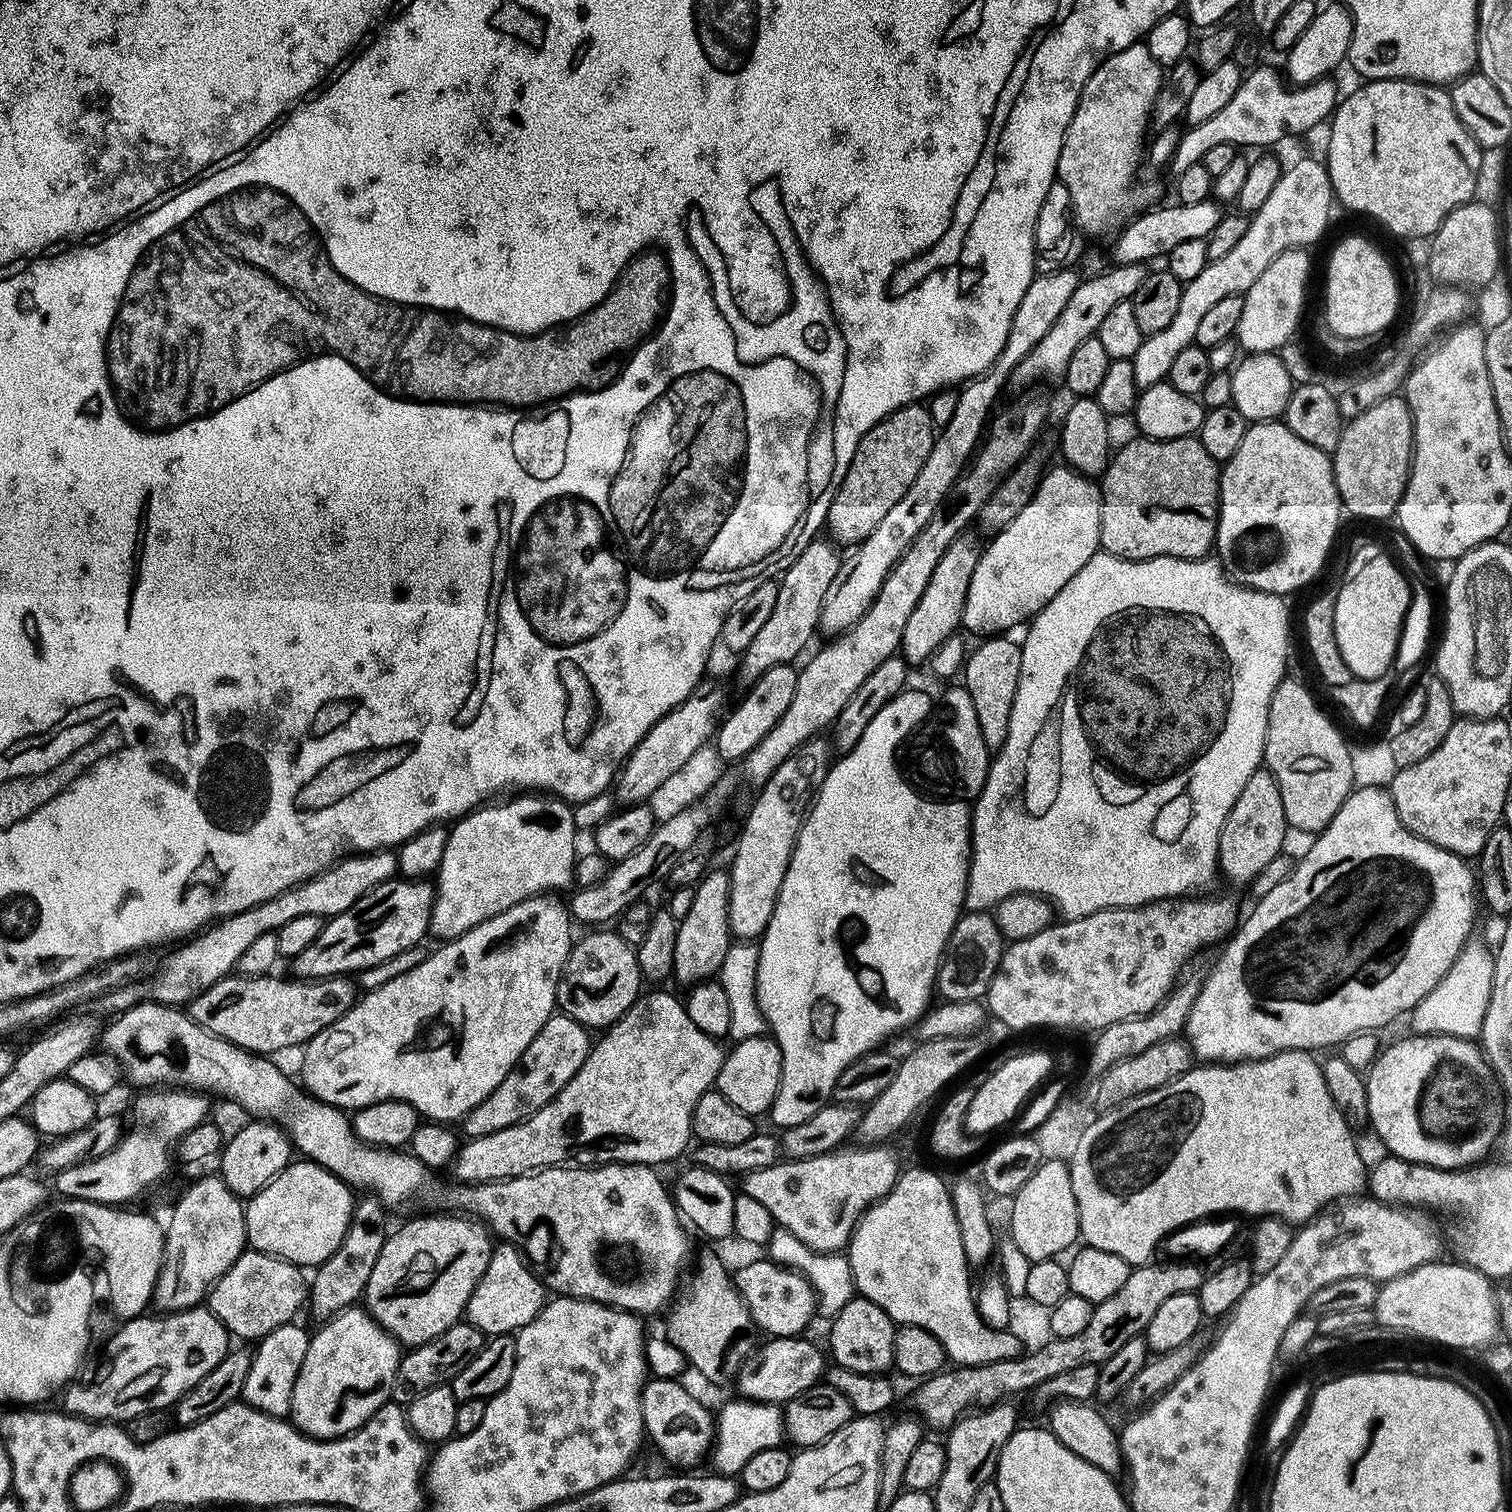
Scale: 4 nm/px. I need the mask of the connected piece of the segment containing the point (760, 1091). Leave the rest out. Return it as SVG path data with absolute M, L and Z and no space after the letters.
M771 1035L755 1036L754 1038L746 1038L745 1040L735 1041L725 1051L724 1061L716 1075L715 1091L722 1094L722 1098L726 1098L726 1102L738 1106L738 1110L742 1110L742 1114L753 1118L760 1118L760 1115L771 1113L772 1103L780 1089L780 1079L782 1078L782 1050L772 1039Z

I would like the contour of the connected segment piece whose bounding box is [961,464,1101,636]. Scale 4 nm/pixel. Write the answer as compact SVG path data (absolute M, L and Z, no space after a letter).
M1058 464L1055 467L1049 467L1043 478L1036 486L1034 498L1030 500L1019 511L1014 519L1012 519L1007 527L999 529L997 536L988 546L981 551L978 565L974 568L973 577L970 578L970 585L967 591L966 606L963 607L963 618L961 620L961 627L972 632L978 632L980 636L993 636L1009 631L1008 628L1014 627L1016 624L1022 623L1024 620L1029 621L1035 617L1035 614L1041 611L1050 601L1057 596L1058 590L1062 588L1090 560L1090 558L1099 551L1100 548L1100 534L1101 534L1101 498L1099 485L1089 477L1081 475L1080 472L1074 471L1072 468L1064 464Z

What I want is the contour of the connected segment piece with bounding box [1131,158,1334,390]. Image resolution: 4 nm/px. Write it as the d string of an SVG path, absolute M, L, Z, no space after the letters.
M1301 158L1288 167L1281 171L1278 186L1274 186L1270 198L1266 198L1266 203L1249 219L1246 234L1242 234L1238 246L1234 246L1234 250L1229 250L1223 258L1209 260L1198 278L1187 281L1182 290L1182 302L1170 326L1166 326L1166 330L1158 330L1158 334L1144 337L1131 358L1137 389L1143 390L1167 381L1174 358L1196 343L1200 319L1220 299L1243 296L1250 286L1254 286L1254 282L1258 282L1262 270L1266 270L1278 254L1291 248L1304 248L1323 238L1334 205L1328 169L1321 161L1319 164L1307 158Z

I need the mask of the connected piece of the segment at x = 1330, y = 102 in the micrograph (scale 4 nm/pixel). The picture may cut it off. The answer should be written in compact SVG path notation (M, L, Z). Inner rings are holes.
M1263 66L1251 69L1241 79L1238 86L1238 94L1234 94L1234 98L1230 98L1230 102L1226 102L1226 110L1218 110L1218 114L1214 114L1214 118L1210 118L1201 124L1191 125L1183 133L1181 141L1178 142L1177 150L1172 156L1170 163L1170 172L1173 172L1172 176L1177 178L1184 171L1189 170L1190 166L1201 163L1206 150L1210 150L1214 146L1219 146L1221 142L1228 140L1231 144L1237 145L1241 149L1260 148L1256 150L1264 150L1267 149L1264 148L1267 144L1275 146L1279 144L1282 138L1286 138L1287 136L1303 137L1303 132L1308 132L1311 128L1318 127L1323 120L1325 123L1331 117L1332 113L1335 112L1338 103L1335 79L1325 78L1316 80L1312 84L1293 86L1279 71L1277 72L1272 68L1263 68Z

